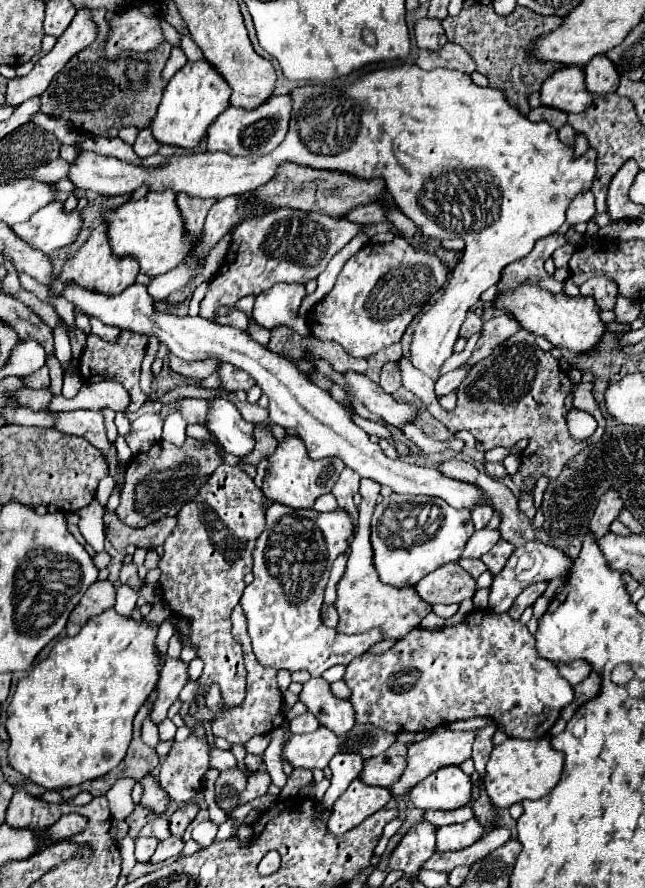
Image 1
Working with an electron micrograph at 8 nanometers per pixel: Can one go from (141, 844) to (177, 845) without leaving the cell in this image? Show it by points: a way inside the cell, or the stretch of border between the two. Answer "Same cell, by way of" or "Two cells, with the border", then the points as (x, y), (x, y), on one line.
Two cells, with the border (149, 861), (151, 859), (151, 856), (153, 856), (153, 854), (155, 853), (155, 850), (157, 849), (157, 846), (159, 845), (160, 841)

